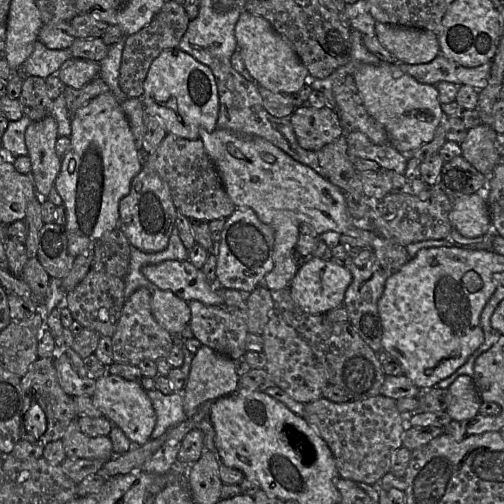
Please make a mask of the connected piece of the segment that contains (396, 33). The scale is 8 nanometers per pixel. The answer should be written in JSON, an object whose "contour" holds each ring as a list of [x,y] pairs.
{"contour":[[[376,22],[375,33],[380,43],[402,63],[428,63],[440,53],[439,36],[429,30]]]}

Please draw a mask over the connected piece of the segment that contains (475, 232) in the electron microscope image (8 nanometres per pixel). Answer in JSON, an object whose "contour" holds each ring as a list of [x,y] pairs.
{"contour":[[[474,193],[454,199],[449,215],[452,228],[467,238],[485,235],[491,227],[491,217],[485,195]]]}

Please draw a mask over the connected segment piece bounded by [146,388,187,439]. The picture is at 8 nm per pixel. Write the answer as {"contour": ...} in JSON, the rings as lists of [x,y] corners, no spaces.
{"contour":[[[156,388],[146,392],[156,413],[156,425],[150,439],[161,436],[176,424],[187,420],[183,410],[184,390],[173,394],[164,394]]]}

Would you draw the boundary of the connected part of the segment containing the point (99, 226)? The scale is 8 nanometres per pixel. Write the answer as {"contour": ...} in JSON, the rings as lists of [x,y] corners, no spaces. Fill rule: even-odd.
{"contour":[[[109,91],[98,95],[71,117],[70,146],[61,159],[61,170],[54,187],[63,199],[67,212],[65,225],[68,251],[73,257],[93,249],[107,232],[120,227],[119,202],[131,189],[134,177],[143,167],[142,153],[137,149],[130,124],[121,109],[120,101]]]}

